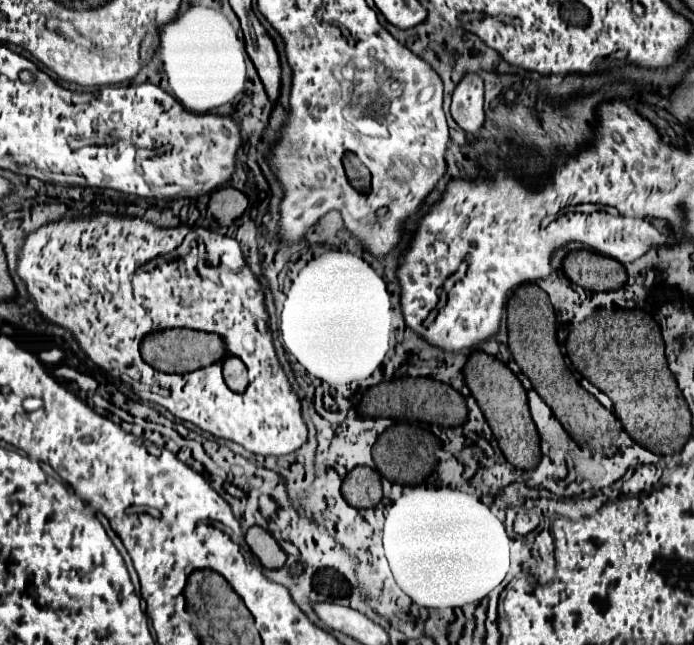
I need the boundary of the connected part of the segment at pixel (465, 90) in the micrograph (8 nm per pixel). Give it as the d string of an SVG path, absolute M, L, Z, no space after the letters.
M465 73L461 83L453 91L451 115L457 121L457 125L469 135L477 135L485 121L483 93L485 83L477 73Z

